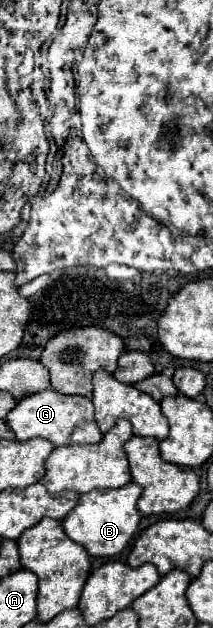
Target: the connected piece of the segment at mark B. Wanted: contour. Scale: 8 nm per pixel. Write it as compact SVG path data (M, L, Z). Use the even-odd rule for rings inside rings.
M126 483L118 489L96 489L92 493L80 495L76 509L66 517L66 523L62 521L64 533L80 543L88 555L92 557L112 557L124 551L124 547L132 541L142 515L136 509L136 501L140 497L140 485Z

